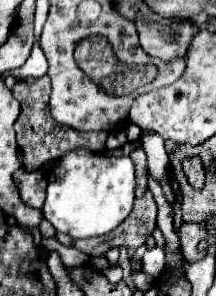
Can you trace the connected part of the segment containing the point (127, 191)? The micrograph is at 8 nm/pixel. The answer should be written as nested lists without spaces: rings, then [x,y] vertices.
[[[72,150],[48,174],[48,194],[42,214],[58,232],[74,240],[104,236],[130,214],[134,188],[134,164],[128,156],[96,156],[94,152]]]

